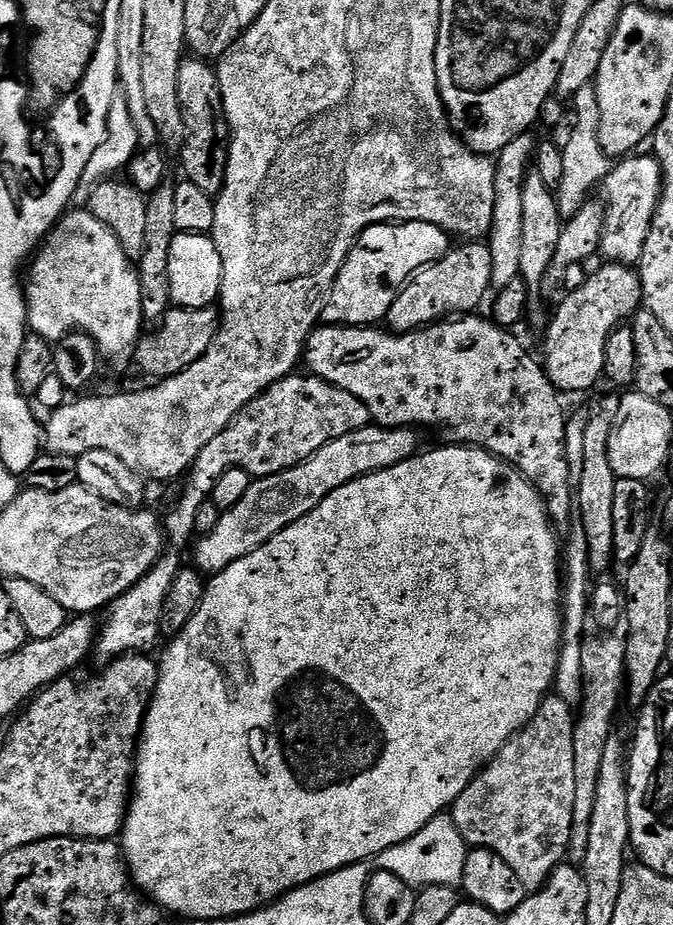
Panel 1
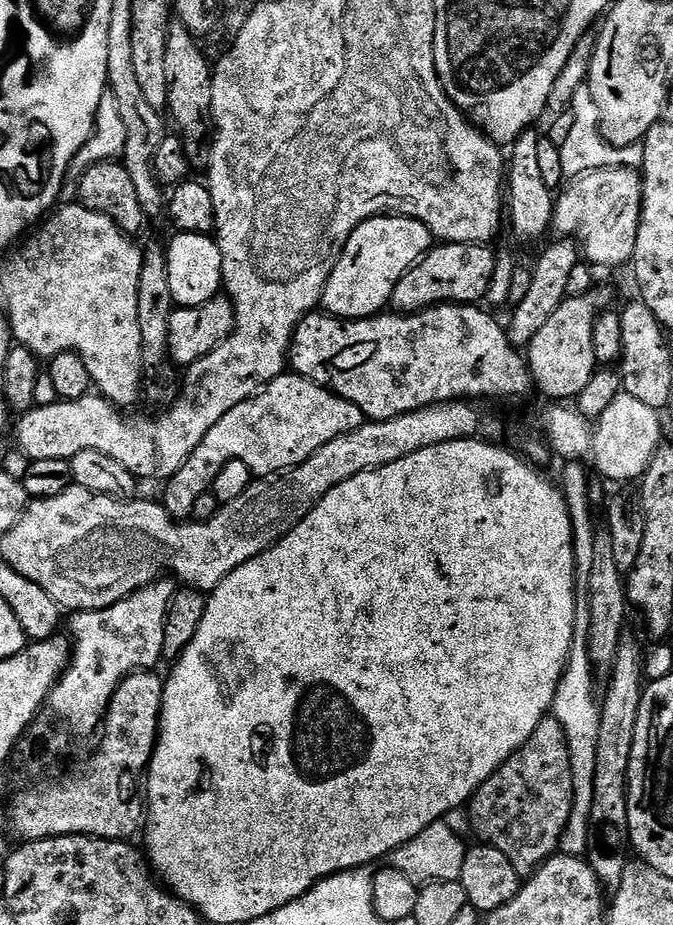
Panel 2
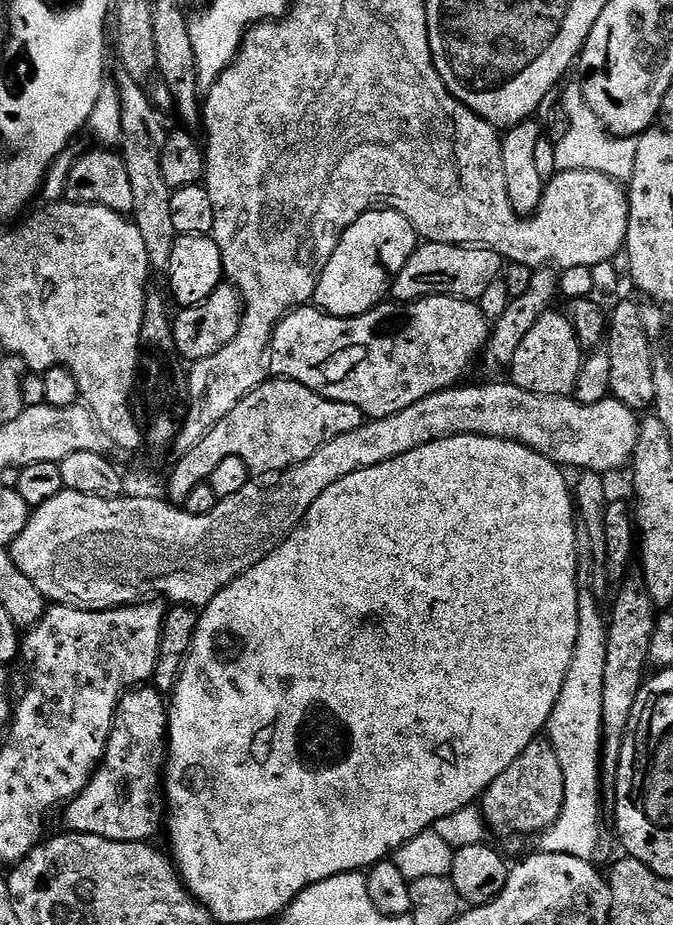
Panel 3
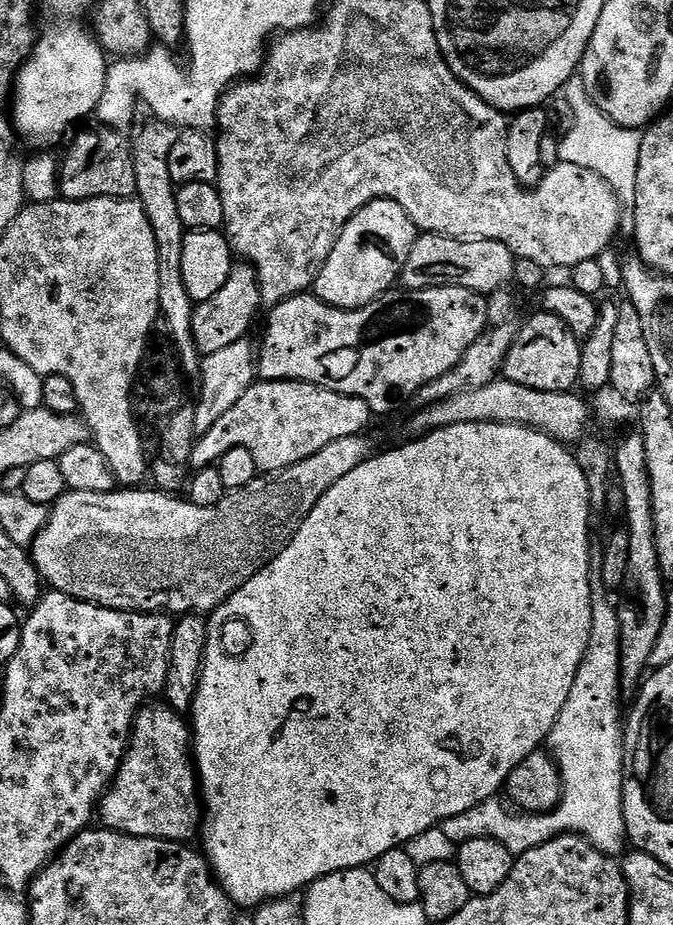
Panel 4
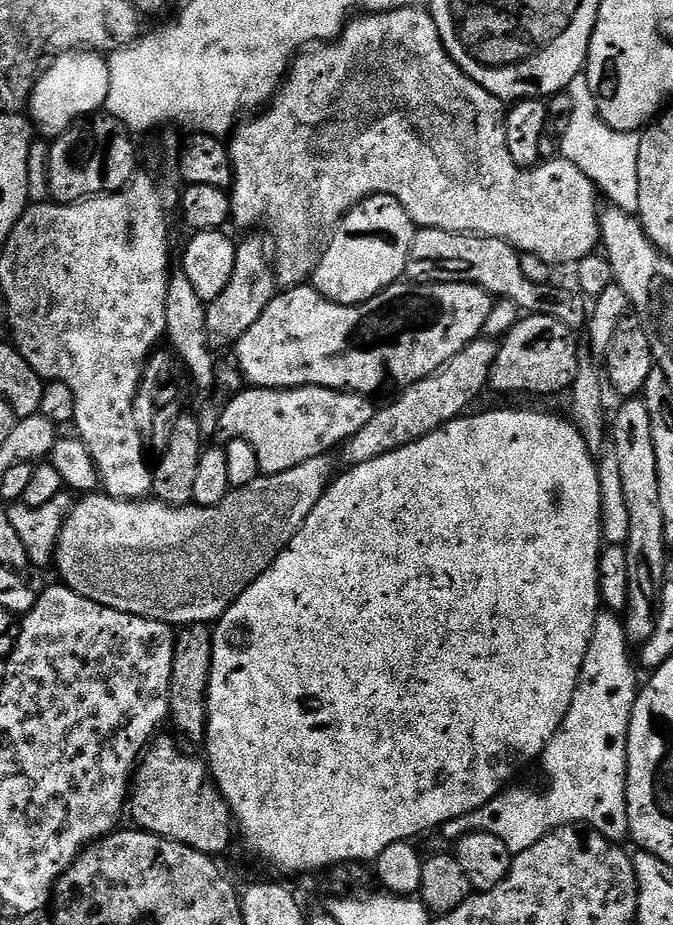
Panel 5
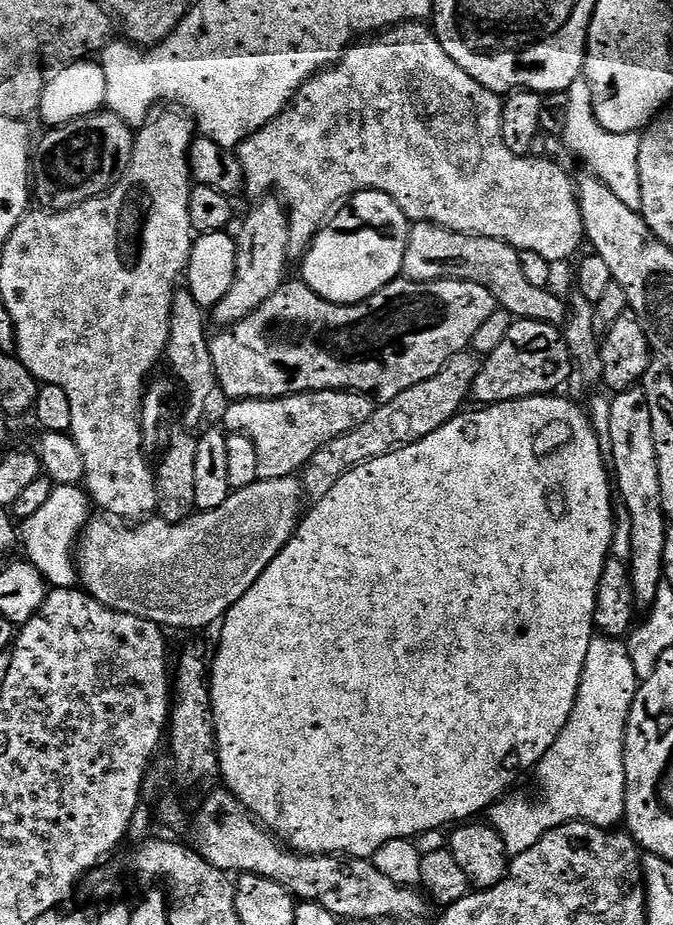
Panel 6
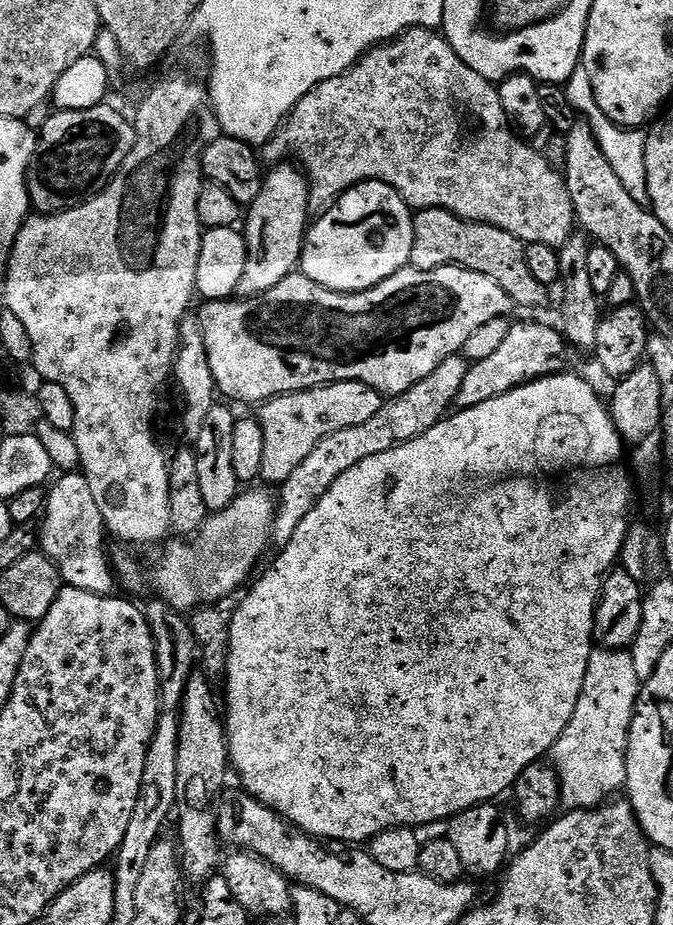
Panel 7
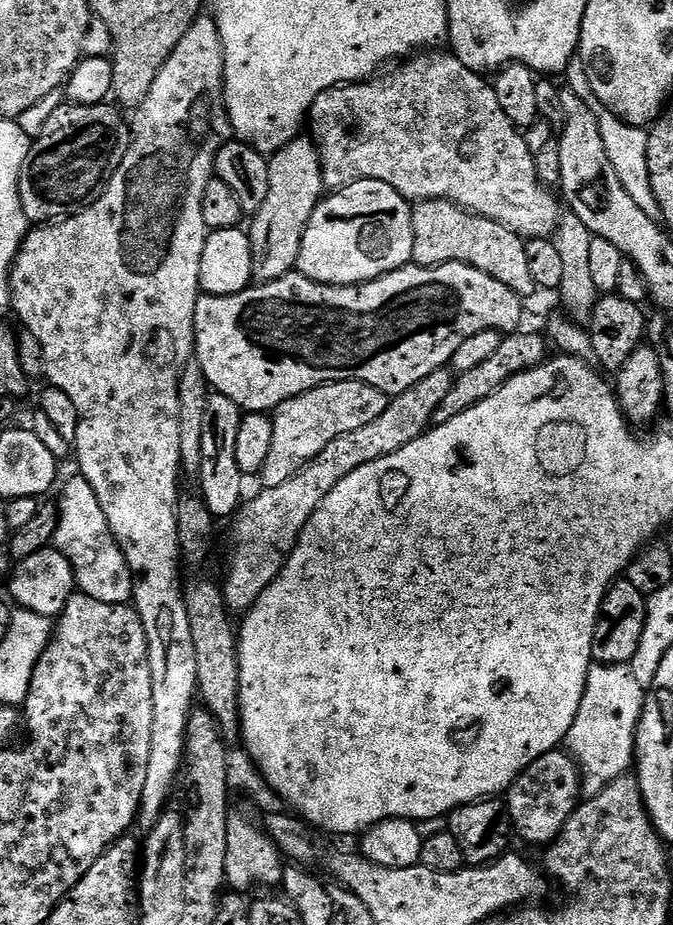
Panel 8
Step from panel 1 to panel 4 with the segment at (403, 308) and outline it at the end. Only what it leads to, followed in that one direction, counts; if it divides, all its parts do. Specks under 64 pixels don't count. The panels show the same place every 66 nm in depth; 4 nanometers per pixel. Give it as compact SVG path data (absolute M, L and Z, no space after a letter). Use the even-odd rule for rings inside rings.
M417 235L402 273L405 289L460 286L481 294L491 294L513 279L517 257L502 242L455 240L449 236Z

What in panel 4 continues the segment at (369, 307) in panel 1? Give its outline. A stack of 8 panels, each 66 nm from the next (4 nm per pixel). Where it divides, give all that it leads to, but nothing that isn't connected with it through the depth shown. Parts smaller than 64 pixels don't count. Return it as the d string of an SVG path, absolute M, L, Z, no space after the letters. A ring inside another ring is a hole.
M375 200L346 222L314 285L315 295L331 308L361 308L374 302L401 279L406 258L418 235L415 222L393 200Z

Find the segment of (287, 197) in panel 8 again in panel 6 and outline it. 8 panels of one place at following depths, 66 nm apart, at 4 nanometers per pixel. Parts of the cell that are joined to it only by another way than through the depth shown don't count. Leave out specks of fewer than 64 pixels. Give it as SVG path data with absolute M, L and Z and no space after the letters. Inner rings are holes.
M264 198L259 201L260 204L248 217L244 220L244 225L240 228L240 236L235 237L236 242L236 274L234 276L234 286L230 286L229 292L226 294L226 298L222 298L222 302L218 302L216 307L211 309L210 316L213 321L214 319L220 323L220 326L231 326L237 324L242 318L246 318L250 314L254 314L254 310L258 310L258 306L262 306L262 302L266 302L266 298L270 298L270 294L274 294L278 289L280 289L281 284L285 283L286 276L284 276L284 271L288 268L288 260L290 261L290 253L288 251L288 243L290 242L290 230L292 229L290 223L290 212L287 212L282 205L279 204L279 199L276 198Z

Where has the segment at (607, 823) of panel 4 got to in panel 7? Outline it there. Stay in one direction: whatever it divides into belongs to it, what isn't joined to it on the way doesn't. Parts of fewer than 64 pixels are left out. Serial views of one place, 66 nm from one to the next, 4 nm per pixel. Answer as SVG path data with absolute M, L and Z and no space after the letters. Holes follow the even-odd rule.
M597 647L586 666L586 680L582 682L582 694L578 694L578 706L562 730L558 742L550 753L550 763L560 779L560 799L568 810L599 808L601 804L611 801L616 791L626 785L626 750L630 722L636 713L636 700L640 697L642 681L634 670L634 658L631 651L615 652L609 648Z

